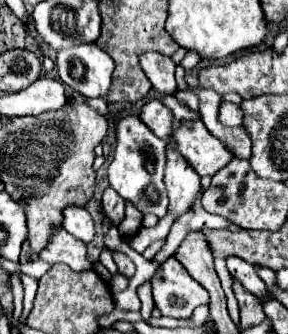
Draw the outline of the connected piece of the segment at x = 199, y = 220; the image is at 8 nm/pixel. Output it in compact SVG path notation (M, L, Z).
M197 201L195 207L189 213L185 213L183 217L179 217L173 223L173 227L171 227L167 239L165 239L165 245L153 257L153 261L157 265L161 265L163 261L167 261L173 255L173 251L179 247L179 243L183 243L183 237L187 237L187 231L199 231L203 228L227 229L227 224L231 224L231 222L221 216L203 211L201 203Z

